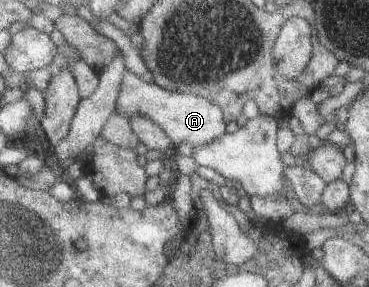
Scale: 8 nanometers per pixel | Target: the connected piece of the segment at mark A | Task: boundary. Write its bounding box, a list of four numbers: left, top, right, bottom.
[116,71,226,148]

